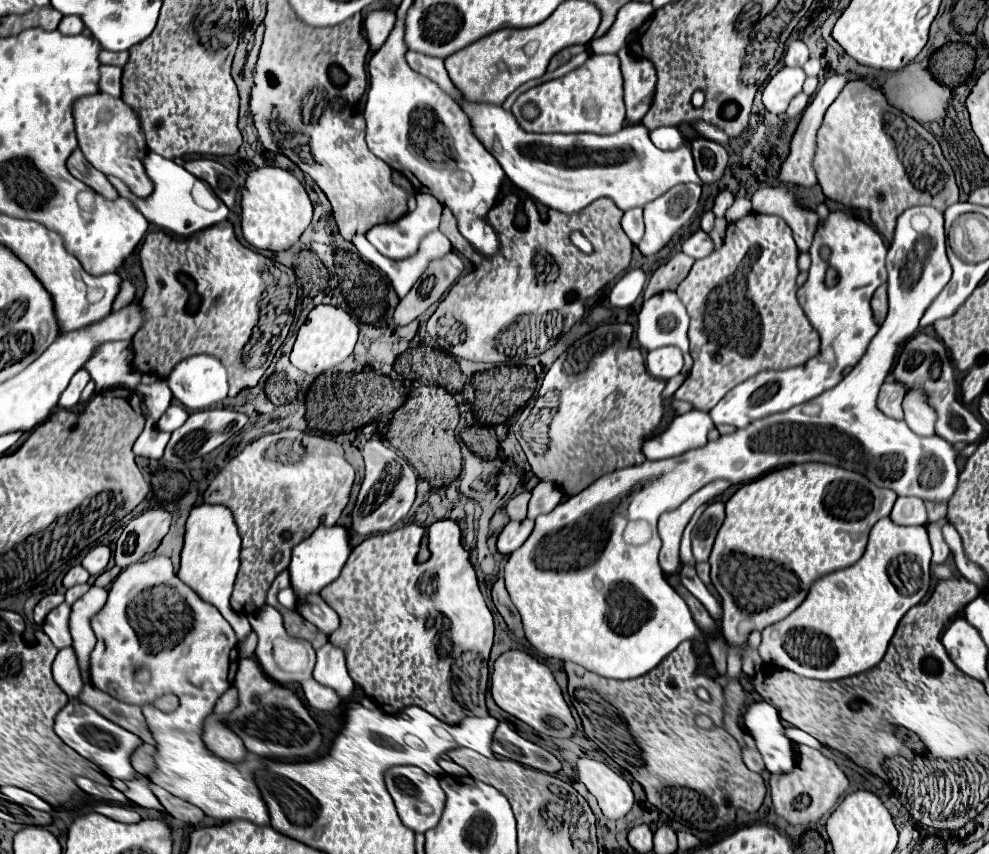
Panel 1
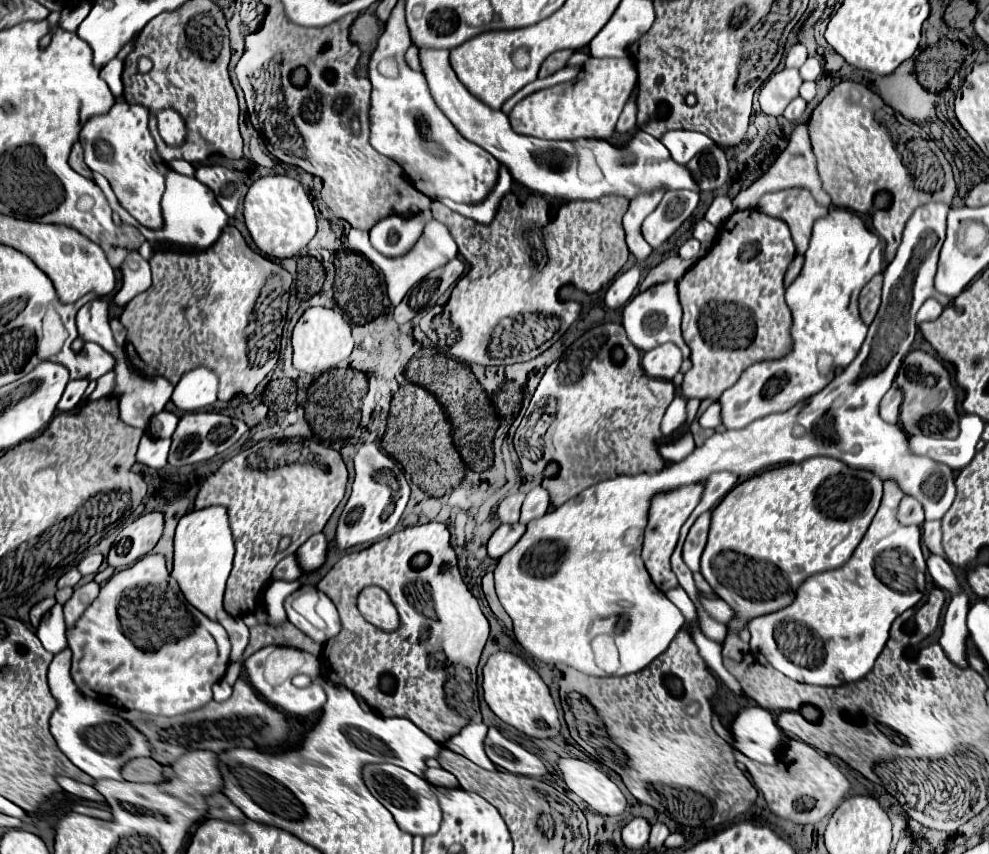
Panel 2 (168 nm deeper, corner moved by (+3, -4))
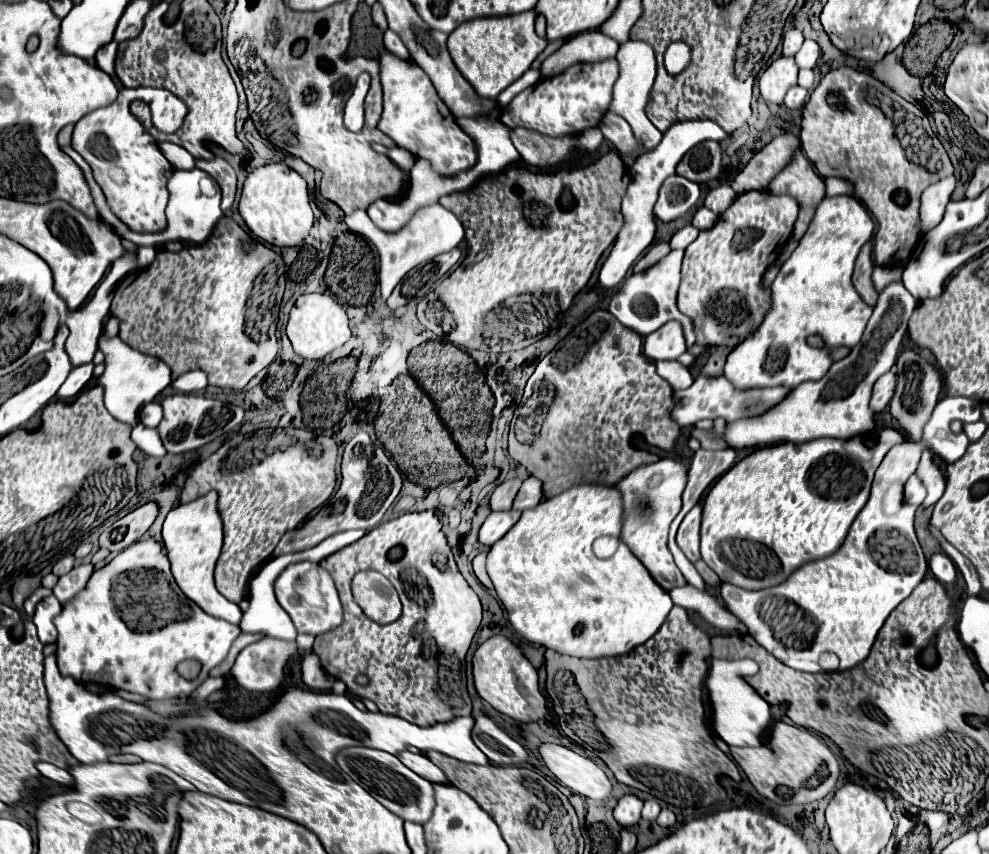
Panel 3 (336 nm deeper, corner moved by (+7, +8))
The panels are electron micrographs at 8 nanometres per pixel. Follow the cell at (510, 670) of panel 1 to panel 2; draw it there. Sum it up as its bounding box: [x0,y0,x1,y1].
[483,652,559,738]

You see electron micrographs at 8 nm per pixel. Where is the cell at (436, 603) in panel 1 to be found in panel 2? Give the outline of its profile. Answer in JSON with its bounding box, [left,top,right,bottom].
[317,524,489,744]

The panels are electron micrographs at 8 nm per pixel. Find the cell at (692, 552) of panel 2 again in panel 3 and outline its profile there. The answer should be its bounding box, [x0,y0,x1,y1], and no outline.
[677,504,701,562]

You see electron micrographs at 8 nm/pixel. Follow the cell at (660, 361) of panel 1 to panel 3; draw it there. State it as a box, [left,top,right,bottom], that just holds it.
[643,320,687,362]

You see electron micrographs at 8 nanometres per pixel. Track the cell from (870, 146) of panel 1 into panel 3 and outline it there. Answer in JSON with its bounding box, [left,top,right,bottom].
[801,66,953,266]

